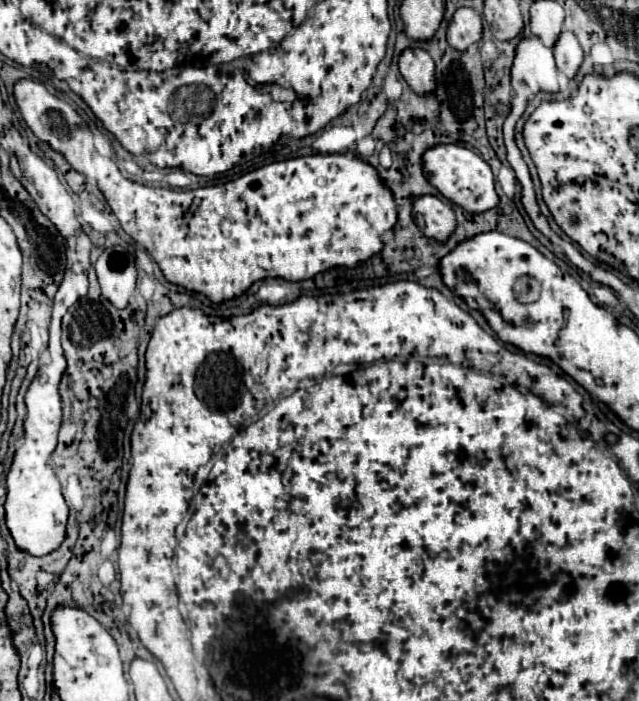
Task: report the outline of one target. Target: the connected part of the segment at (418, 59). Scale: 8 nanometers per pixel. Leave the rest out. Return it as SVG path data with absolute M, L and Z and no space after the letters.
M406 49L398 61L400 73L404 81L412 87L416 95L434 93L436 87L436 73L434 61L424 49Z

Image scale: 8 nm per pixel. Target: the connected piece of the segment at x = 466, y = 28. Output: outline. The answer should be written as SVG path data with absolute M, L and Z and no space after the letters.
M462 7L454 13L448 27L448 43L456 51L466 51L470 45L482 39L482 17L474 9Z

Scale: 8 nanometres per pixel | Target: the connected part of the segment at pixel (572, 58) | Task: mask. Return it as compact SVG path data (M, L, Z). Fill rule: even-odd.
M564 31L560 35L558 43L554 45L554 57L556 57L556 65L560 73L564 73L568 79L574 79L584 61L584 51L578 39L574 37L574 33Z

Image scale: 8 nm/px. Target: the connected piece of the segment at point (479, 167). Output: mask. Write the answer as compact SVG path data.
M436 145L424 153L424 175L426 179L452 203L460 205L470 213L484 213L500 203L494 189L494 175L490 165L474 151L458 145Z

